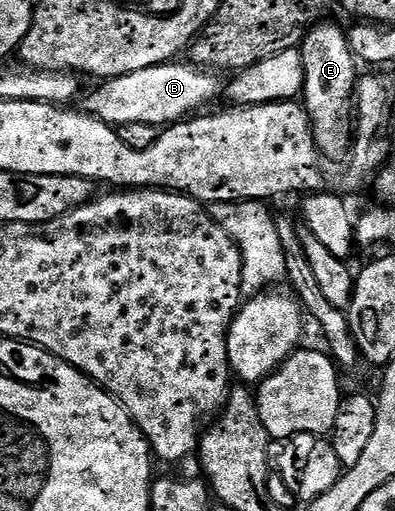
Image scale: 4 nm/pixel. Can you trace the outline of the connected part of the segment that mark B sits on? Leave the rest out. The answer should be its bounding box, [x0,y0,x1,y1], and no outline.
[82,61,221,129]

